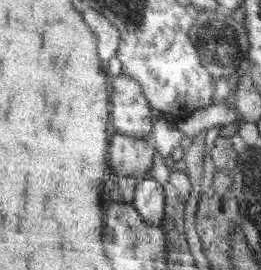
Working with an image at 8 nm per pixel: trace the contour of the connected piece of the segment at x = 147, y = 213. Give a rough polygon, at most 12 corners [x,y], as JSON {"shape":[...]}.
{"shape":[[140,179],[132,205],[146,222],[164,217],[162,183]]}

